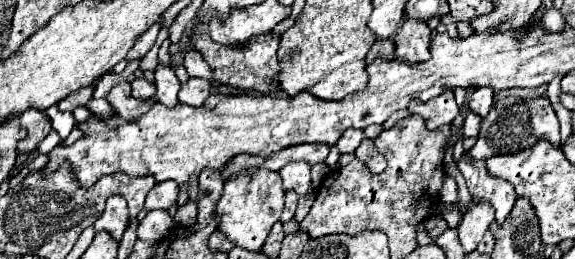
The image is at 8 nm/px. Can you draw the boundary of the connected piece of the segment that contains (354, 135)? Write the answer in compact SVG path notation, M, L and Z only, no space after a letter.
M351 128L351 130L347 130L347 132L341 136L341 140L337 142L337 148L339 148L341 154L345 154L345 152L355 152L363 138L365 138L365 136L363 136L361 130L353 130L353 128Z

